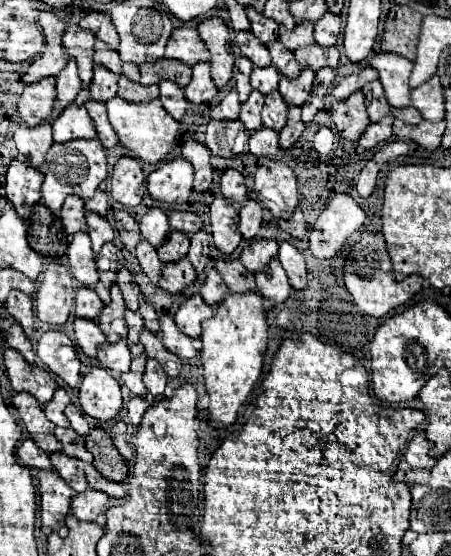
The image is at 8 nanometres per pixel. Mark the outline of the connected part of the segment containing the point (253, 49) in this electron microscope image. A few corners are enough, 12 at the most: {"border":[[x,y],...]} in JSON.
{"border":[[237,31],[241,55],[257,67],[271,63],[269,49],[253,31]]}

